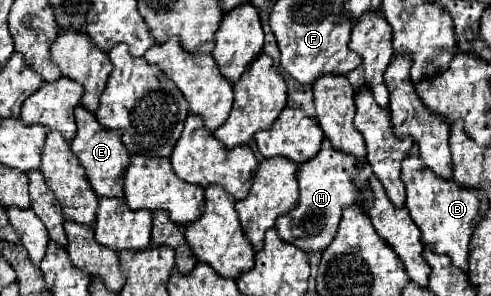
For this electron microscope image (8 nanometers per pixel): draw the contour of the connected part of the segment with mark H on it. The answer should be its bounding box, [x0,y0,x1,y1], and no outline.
[276,139,358,251]

